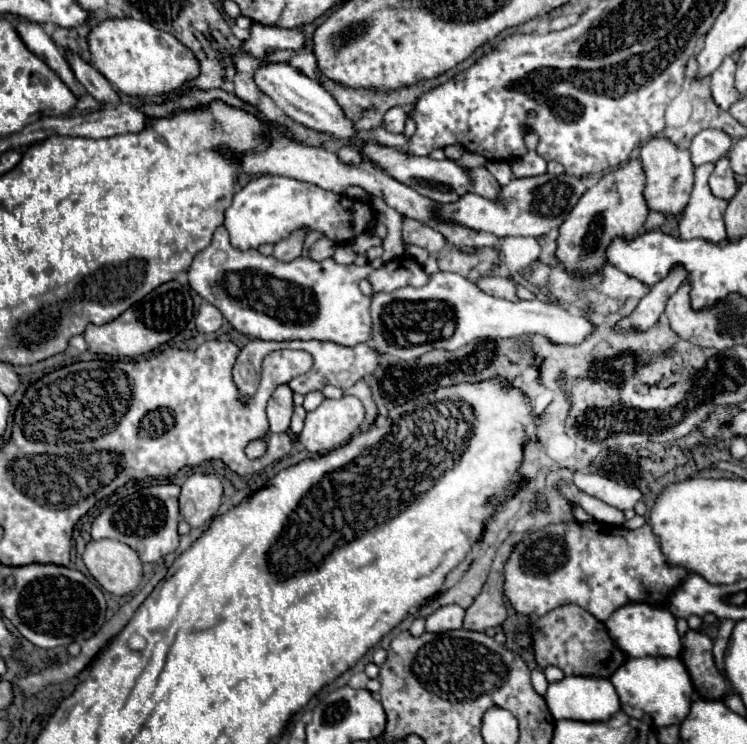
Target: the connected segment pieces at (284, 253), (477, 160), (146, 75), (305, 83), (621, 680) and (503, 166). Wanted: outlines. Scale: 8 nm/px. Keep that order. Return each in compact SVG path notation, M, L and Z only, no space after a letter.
M306 230L304 232L294 232L290 238L286 240L280 240L276 246L274 246L274 258L280 260L280 262L290 262L294 258L300 256L302 252L302 240L306 236Z
M464 152L462 158L458 160L458 164L464 164L466 168L478 168L478 166L484 166L486 160L484 160L484 156L478 156L478 154L472 154L472 152Z
M132 18L104 20L90 32L92 66L108 78L118 92L126 96L156 96L176 94L180 88L200 76L200 64L190 48L178 42L172 34L152 28L146 22Z
M276 62L276 64L266 64L264 68L260 68L254 76L256 84L260 86L260 90L264 94L268 94L274 104L286 112L290 118L294 118L296 122L320 130L332 138L346 138L352 140L358 132L356 128L352 128L350 120L344 120L344 112L340 112L340 106L336 104L336 100L332 100L332 96L320 86L320 82L308 78L306 74L302 74L302 70L294 68L288 62Z
M644 656L644 658L628 658L610 678L614 684L620 706L628 716L646 722L652 728L682 724L690 712L690 696L694 692L690 674L682 660L678 658L662 658L662 656Z
M488 162L486 168L488 168L488 172L492 172L492 176L494 176L502 186L508 184L508 182L514 178L508 162Z

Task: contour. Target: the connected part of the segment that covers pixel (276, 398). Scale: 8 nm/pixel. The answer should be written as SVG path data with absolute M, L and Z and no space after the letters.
M282 384L272 394L272 398L268 402L268 410L266 410L272 432L288 432L290 418L292 418L292 408L294 408L292 390L286 384Z

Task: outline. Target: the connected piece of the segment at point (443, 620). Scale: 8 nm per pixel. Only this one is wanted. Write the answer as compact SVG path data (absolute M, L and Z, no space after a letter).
M442 606L434 614L426 618L426 630L428 632L446 632L446 630L458 630L464 622L464 608L462 606Z

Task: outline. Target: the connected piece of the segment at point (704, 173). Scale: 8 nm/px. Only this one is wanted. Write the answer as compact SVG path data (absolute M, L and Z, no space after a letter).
M714 164L696 166L694 174L694 190L690 196L688 206L680 218L680 238L704 238L704 240L726 240L726 226L724 226L724 210L728 200L716 198L708 188L708 176L712 174Z

